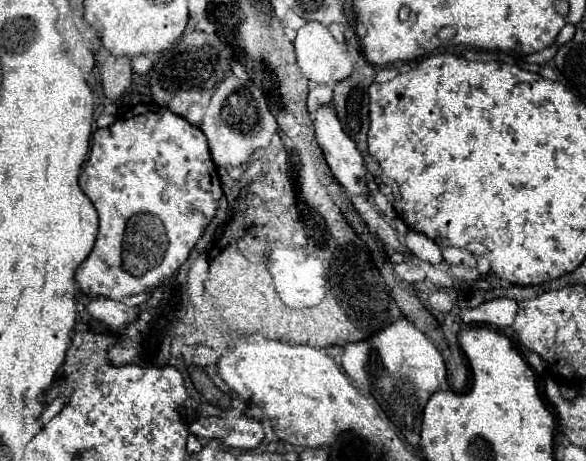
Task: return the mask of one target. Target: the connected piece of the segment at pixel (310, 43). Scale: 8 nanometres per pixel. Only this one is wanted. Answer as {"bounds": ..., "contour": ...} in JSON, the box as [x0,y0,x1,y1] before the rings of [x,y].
{"bounds":[290,19,353,103],"contour":[[[307,19],[301,29],[299,29],[299,33],[297,33],[297,39],[290,41],[294,47],[295,41],[295,53],[293,57],[295,57],[295,61],[299,61],[299,67],[301,67],[301,71],[311,79],[311,81],[315,81],[317,84],[311,84],[307,79],[307,89],[311,87],[311,85],[327,85],[329,83],[329,91],[331,91],[331,97],[329,97],[329,101],[325,101],[325,103],[331,103],[333,98],[333,90],[336,83],[339,81],[345,81],[347,77],[351,77],[351,73],[353,73],[353,59],[351,59],[351,55],[349,55],[349,51],[345,49],[345,45],[343,43],[337,43],[335,41],[335,37],[331,35],[331,31],[325,27],[325,25],[321,25],[321,23],[317,23],[317,21],[309,21],[306,23]]]}

